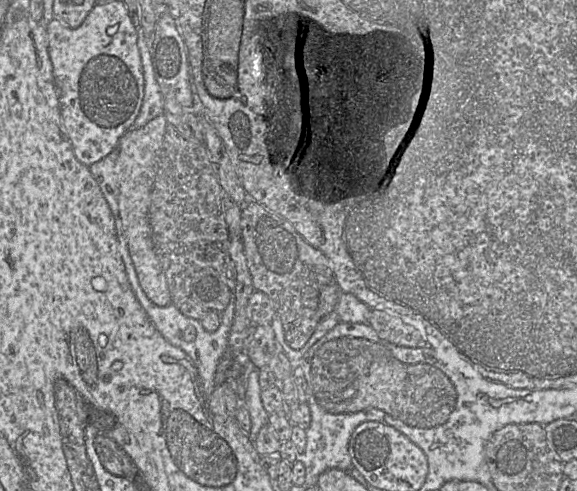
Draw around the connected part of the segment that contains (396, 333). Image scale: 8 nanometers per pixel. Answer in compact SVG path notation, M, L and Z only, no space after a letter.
M371 310L368 324L381 339L402 347L426 346L420 332L384 310Z

